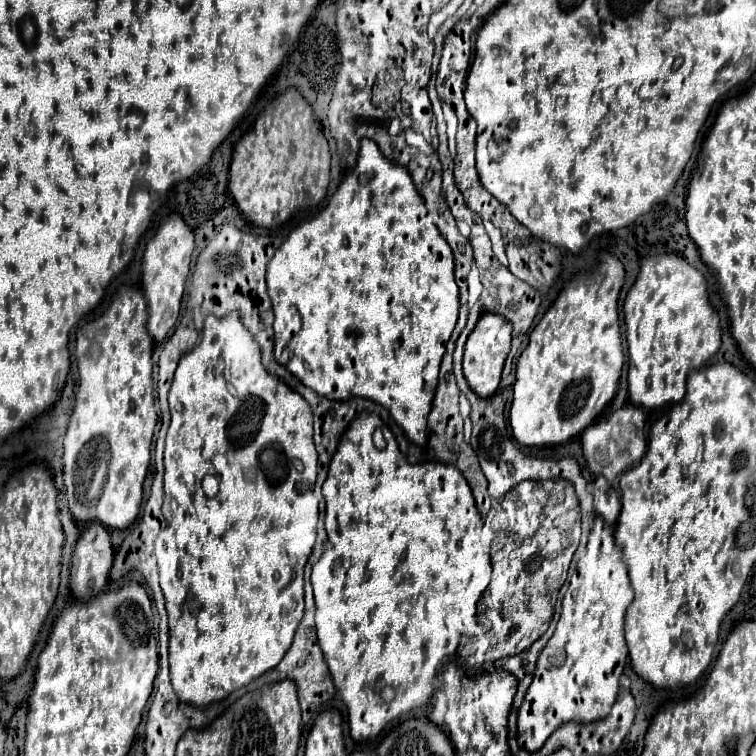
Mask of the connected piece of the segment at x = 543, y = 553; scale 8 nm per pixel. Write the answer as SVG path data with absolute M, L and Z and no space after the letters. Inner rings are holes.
M566 479L554 481L522 481L508 495L494 503L490 513L482 517L484 522L480 539L490 551L492 559L492 581L488 589L482 593L476 615L476 629L470 639L460 641L458 657L466 667L472 669L492 669L492 663L506 655L522 653L528 645L532 645L550 625L554 615L554 603L560 587L566 581L566 573L572 561L572 555L580 541L580 505L574 495L574 487ZM538 555L542 559L540 569L530 573L528 561Z

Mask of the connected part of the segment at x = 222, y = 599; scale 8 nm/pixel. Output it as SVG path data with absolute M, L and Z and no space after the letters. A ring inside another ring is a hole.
M234 313L228 317L206 317L202 343L198 343L184 359L180 359L172 391L170 391L170 411L172 423L166 435L164 447L164 517L166 527L160 531L156 539L156 557L158 557L158 573L160 587L166 601L168 611L168 627L170 627L170 679L174 691L182 703L194 707L206 707L214 701L226 699L232 691L248 685L252 679L260 677L268 669L276 667L280 659L292 645L296 627L304 615L304 565L312 553L316 541L316 525L318 525L318 499L314 495L314 483L318 475L318 457L312 441L312 409L308 401L294 393L286 383L268 375L260 361L260 347L248 329L240 323L240 317ZM212 473L218 479L218 499L208 499L202 491L202 477Z

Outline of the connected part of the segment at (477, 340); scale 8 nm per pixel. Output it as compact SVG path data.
M494 313L480 315L464 347L464 377L472 387L472 391L476 391L476 395L494 395L494 391L498 389L504 359L510 351L510 341L512 341L512 325L504 321L504 317Z

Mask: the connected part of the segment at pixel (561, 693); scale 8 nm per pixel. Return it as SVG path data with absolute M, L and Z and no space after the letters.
M596 517L586 545L586 555L578 561L576 575L572 575L568 589L564 593L562 615L556 625L556 631L542 649L542 653L538 655L532 683L524 695L522 707L518 709L518 745L522 749L530 753L538 751L556 729L560 729L570 721L594 723L608 717L612 705L616 703L620 691L620 677L624 673L628 659L628 647L624 641L624 613L632 603L632 597L634 591L630 587L620 547L616 547L614 527Z

